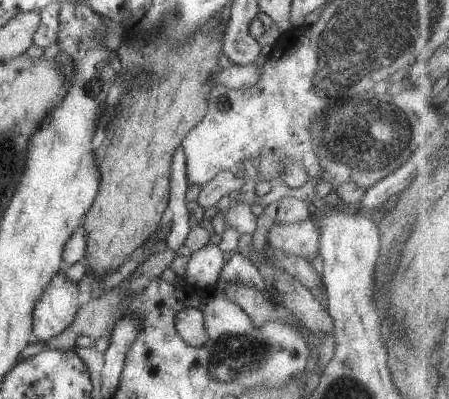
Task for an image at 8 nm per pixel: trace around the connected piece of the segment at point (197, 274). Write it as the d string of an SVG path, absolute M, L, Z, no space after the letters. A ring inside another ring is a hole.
M217 245L202 246L189 256L183 283L200 289L215 285L223 263L223 253Z

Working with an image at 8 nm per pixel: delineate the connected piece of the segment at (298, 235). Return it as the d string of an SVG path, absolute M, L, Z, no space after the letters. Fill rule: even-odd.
M305 219L298 223L272 224L265 238L269 248L309 261L318 259L318 225Z

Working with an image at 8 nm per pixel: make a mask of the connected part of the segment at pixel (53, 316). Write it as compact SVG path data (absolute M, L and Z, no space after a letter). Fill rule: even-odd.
M57 271L42 288L32 310L31 332L36 342L46 341L60 333L74 319L78 309L77 287Z

